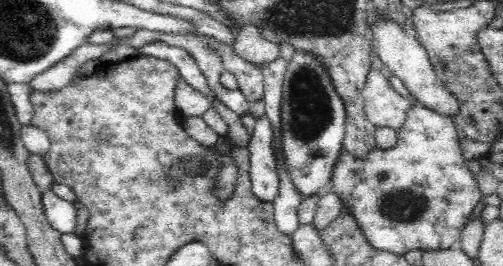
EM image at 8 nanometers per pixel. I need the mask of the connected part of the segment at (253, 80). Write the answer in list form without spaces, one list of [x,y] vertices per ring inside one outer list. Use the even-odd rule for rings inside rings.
[[[208,38],[207,46],[219,57],[223,69],[236,76],[238,87],[249,105],[264,99],[262,69],[243,61],[233,53],[232,46],[216,38]]]

